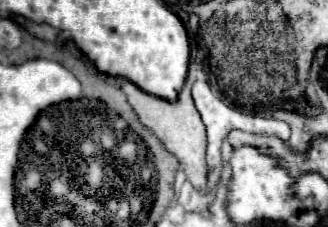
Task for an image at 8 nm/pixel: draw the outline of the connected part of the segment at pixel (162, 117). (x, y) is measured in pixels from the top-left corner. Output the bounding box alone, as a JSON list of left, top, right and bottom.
[122,80,208,192]

